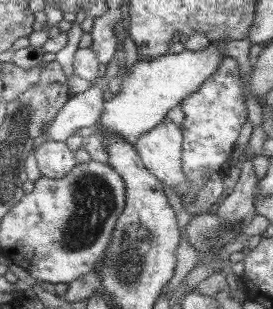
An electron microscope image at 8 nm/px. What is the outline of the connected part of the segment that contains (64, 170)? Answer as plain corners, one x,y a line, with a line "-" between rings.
43,142
34,155
42,175
49,178
61,179
77,164
75,152
65,142

